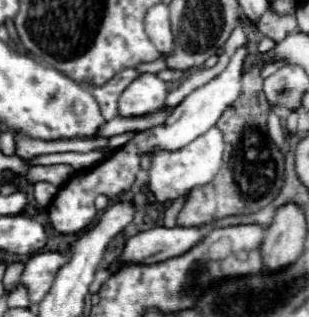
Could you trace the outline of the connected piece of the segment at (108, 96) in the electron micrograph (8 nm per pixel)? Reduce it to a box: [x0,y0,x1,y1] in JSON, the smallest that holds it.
[92,69,140,121]

